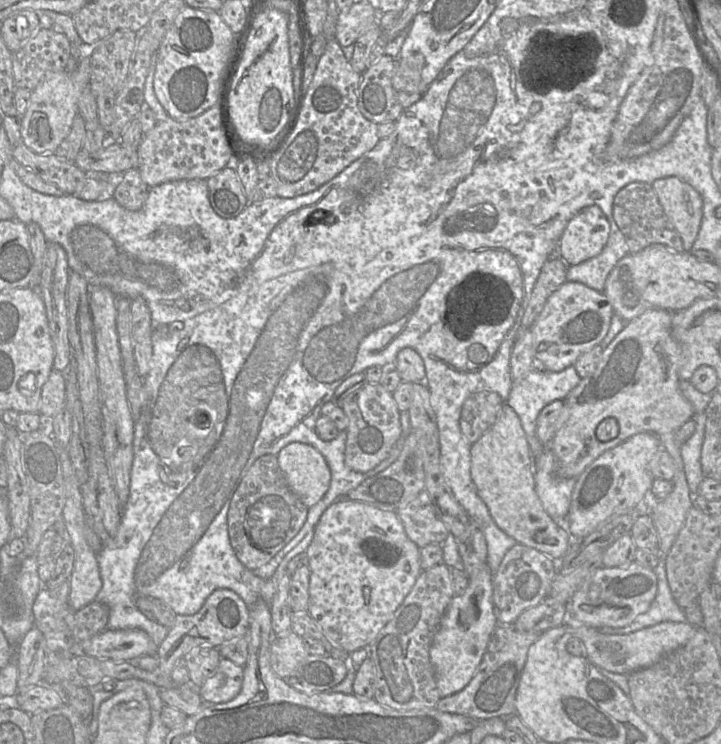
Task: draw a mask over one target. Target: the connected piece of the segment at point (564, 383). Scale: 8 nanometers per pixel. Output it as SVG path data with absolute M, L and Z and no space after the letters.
M569 366L560 372L533 369L523 378L512 382L506 404L516 412L520 419L533 458L537 457L545 447L536 434L537 418L541 410L553 401L563 400L579 385L581 380L574 366Z

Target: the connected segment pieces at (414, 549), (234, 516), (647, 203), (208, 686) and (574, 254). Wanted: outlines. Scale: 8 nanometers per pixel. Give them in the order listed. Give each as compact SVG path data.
M347 498L335 501L324 511L305 553L310 569L308 614L332 643L349 654L369 646L391 620L422 572L420 547L409 539L396 512Z
M277 456L259 457L238 485L227 513L229 540L237 559L251 571L268 563L302 529L308 509L289 488Z
M632 182L623 187L613 201L613 218L624 235L630 253L637 253L654 244L685 252L681 237L666 216L651 184Z
M221 658L216 672L198 688L206 705L229 702L242 688L244 668Z
M596 205L584 208L567 224L558 243L557 256L568 265L577 265L599 255L607 244L610 224L603 211Z

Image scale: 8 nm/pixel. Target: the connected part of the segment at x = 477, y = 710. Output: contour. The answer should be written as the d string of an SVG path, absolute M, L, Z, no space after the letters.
M514 623L500 624L491 634L487 649L472 679L459 692L441 697L435 708L442 712L459 714L475 720L516 715L515 699L530 646L544 631L523 631Z

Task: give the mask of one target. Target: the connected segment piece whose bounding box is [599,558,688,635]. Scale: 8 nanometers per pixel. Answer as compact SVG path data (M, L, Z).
M664 558L660 559L654 572L657 576L657 593L648 611L638 615L636 619L627 626L620 628L605 627L599 630L608 634L623 635L662 622L673 621L688 623L685 612L672 596L666 576Z

